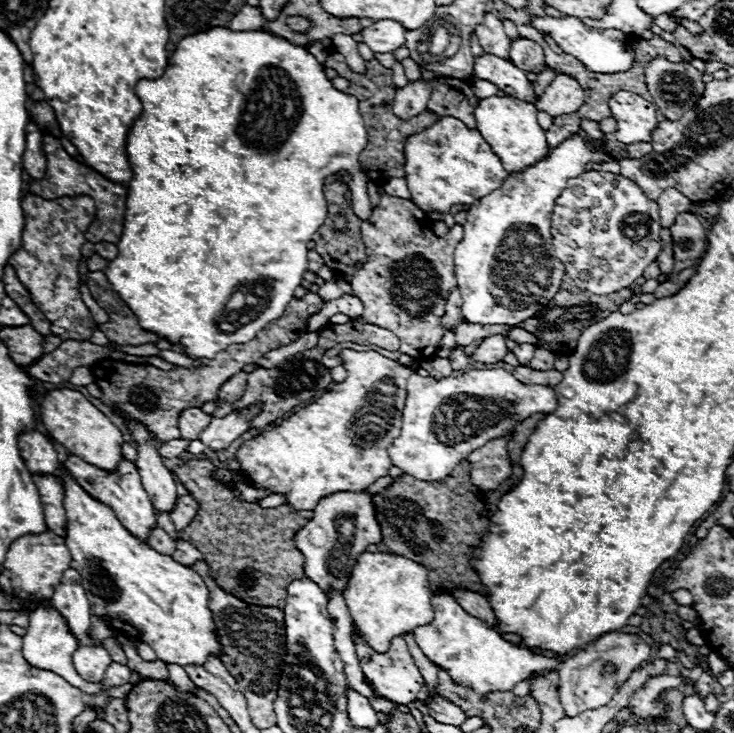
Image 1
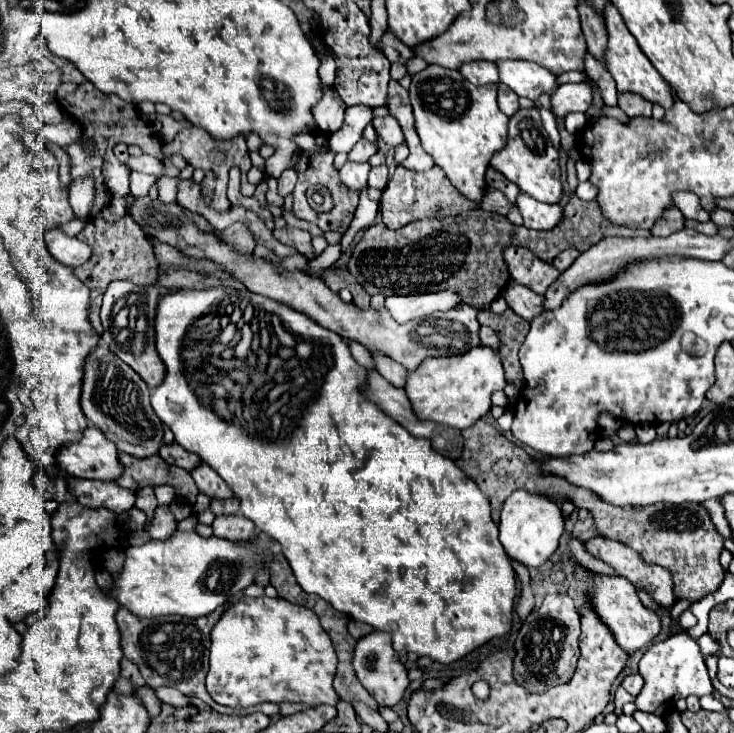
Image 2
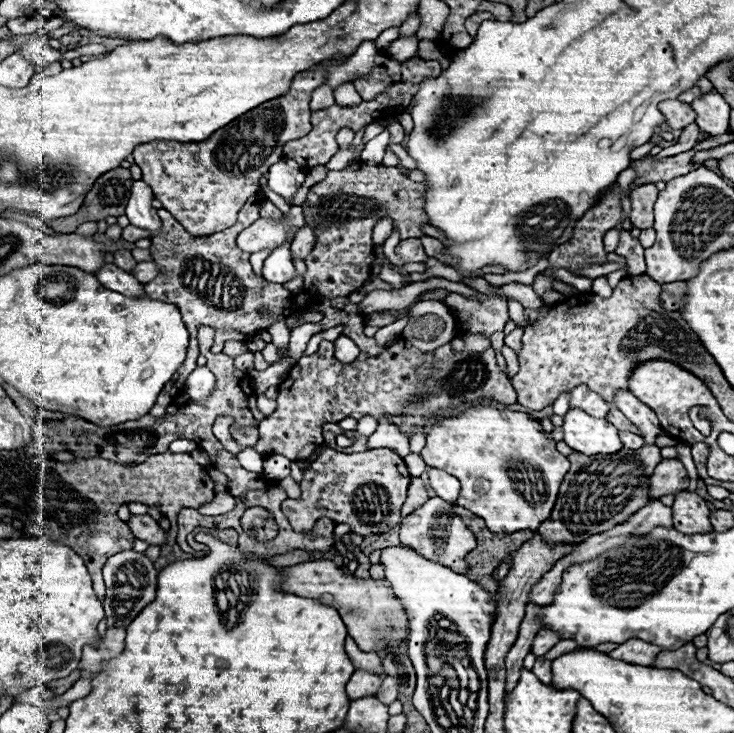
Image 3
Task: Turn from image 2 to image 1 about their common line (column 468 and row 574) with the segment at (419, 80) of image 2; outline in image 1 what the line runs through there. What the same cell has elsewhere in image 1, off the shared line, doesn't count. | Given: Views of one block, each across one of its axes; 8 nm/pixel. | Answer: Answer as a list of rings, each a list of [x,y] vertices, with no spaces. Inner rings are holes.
[[[62,470],[62,480],[66,482],[64,484],[64,510],[68,518],[68,536],[64,542],[70,548],[70,556],[72,556],[70,566],[76,568],[84,578],[84,588],[88,592],[90,610],[96,616],[110,616],[108,624],[152,646],[156,656],[164,664],[202,666],[210,654],[220,656],[222,644],[216,634],[214,616],[208,608],[208,588],[202,576],[192,572],[192,568],[174,562],[170,556],[158,554],[148,544],[138,542],[138,538],[134,538],[120,524],[120,520],[114,516],[114,512],[106,504],[90,498],[72,478],[64,476],[64,470]]]

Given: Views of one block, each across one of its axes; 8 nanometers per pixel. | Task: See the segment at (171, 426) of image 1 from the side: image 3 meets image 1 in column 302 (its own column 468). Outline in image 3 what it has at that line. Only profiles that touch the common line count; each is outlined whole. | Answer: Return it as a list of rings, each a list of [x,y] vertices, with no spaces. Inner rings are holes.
[[[448,294],[442,300],[456,316],[456,334],[486,334],[504,330],[508,322],[506,298],[500,294],[480,294],[480,298],[468,298],[462,294]]]

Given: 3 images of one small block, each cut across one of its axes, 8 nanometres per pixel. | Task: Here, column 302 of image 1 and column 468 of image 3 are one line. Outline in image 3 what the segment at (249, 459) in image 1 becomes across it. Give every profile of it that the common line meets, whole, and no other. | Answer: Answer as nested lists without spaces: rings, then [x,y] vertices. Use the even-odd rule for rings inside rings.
[[[474,406],[458,416],[434,422],[428,432],[422,458],[428,466],[440,468],[460,480],[462,490],[456,504],[480,516],[490,532],[498,536],[514,534],[526,528],[536,530],[540,522],[550,516],[560,482],[570,468],[566,456],[556,450],[556,442],[544,434],[538,418],[496,406]]]

